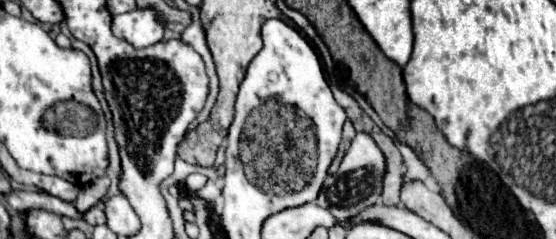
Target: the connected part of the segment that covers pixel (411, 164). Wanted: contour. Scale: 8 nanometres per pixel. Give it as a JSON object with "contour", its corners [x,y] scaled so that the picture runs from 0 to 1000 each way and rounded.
{"contour":[[[723,665],[730,690],[730,749],[755,749],[759,766],[770,766],[773,782],[781,782],[781,741],[773,732],[770,699],[755,674],[755,665]]]}

